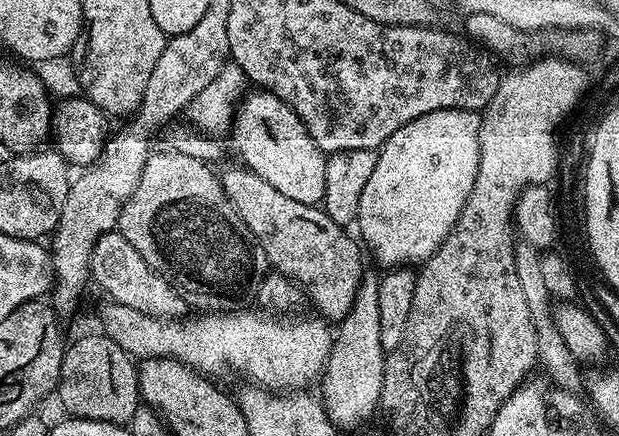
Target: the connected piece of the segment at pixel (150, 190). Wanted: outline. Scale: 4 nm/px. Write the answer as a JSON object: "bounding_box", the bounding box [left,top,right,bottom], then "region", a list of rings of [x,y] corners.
{"bounding_box":[117,150,269,314],"region":[[[183,150],[183,152],[152,151],[147,157],[143,173],[137,182],[137,190],[133,190],[133,194],[123,204],[123,209],[119,214],[117,231],[127,239],[129,246],[133,246],[133,250],[137,250],[137,254],[141,254],[141,258],[145,258],[145,262],[149,262],[151,269],[158,272],[160,276],[165,277],[177,289],[181,294],[181,298],[185,298],[188,309],[194,310],[194,308],[199,308],[195,310],[203,314],[241,312],[250,309],[256,303],[261,282],[269,275],[267,255],[263,247],[259,245],[259,239],[249,230],[249,226],[245,226],[245,222],[241,222],[241,214],[237,214],[233,202],[225,194],[222,179],[217,175],[217,172],[215,176],[215,172],[211,168],[214,167],[208,161],[193,158],[190,151],[187,150]]]}

